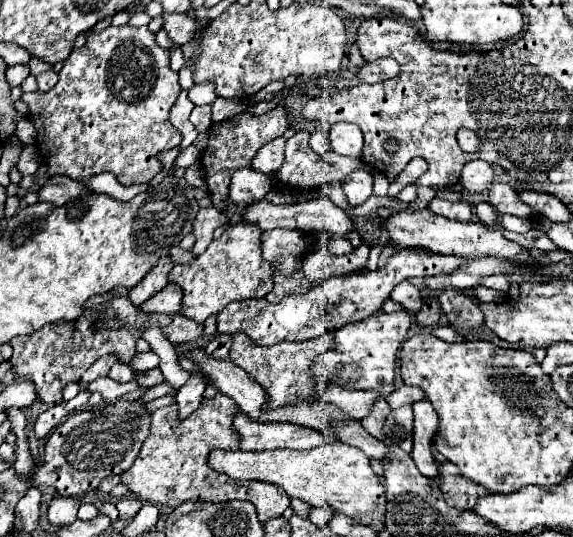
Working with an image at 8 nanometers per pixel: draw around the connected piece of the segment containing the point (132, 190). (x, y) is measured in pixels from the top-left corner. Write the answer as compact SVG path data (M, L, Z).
M101 173L101 175L95 175L91 177L85 185L93 185L95 193L105 193L117 201L131 201L135 195L147 191L149 183L141 183L141 185L131 185L131 187L125 187L121 185L111 173Z

